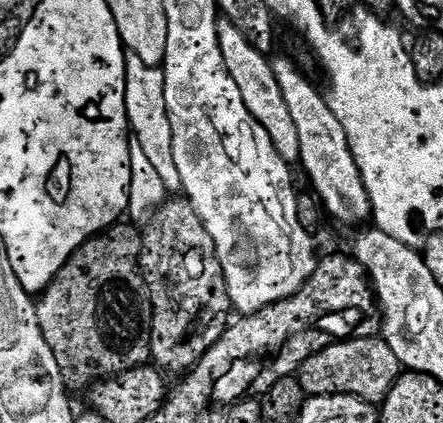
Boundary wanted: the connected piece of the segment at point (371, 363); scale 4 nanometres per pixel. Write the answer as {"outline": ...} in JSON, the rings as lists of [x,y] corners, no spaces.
{"outline":[[[369,336],[359,340],[340,340],[337,344],[312,354],[312,358],[308,358],[308,362],[298,368],[296,375],[307,396],[352,394],[364,402],[378,406],[403,371],[402,364],[396,354],[392,354],[386,341]]]}

